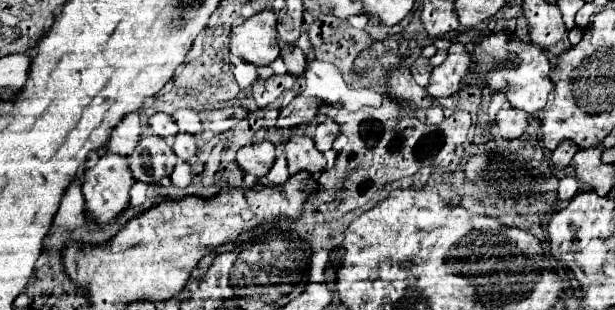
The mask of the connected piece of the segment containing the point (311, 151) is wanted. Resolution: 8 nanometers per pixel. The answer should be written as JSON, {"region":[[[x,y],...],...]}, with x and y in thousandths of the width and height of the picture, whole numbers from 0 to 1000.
{"region":[[[475,439],[462,490],[465,490],[472,561],[481,561],[488,548],[501,548],[514,561],[524,555],[530,535],[530,510],[524,503],[524,490],[514,484],[511,452],[504,439]]]}

